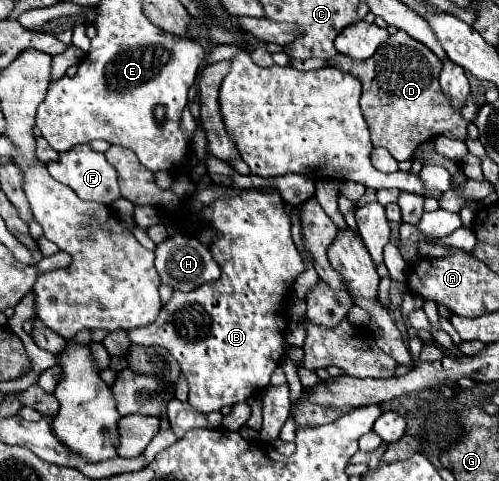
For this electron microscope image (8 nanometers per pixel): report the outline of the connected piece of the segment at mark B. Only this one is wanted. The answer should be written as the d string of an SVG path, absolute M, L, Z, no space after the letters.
M110 146L110 150L104 156L118 172L122 198L138 206L156 208L158 212L168 216L166 220L170 224L180 224L194 230L216 230L216 238L210 244L210 252L222 270L218 280L206 282L194 292L174 292L170 302L162 306L158 318L150 326L142 326L138 330L128 332L130 340L142 346L162 346L178 360L190 386L188 404L202 414L210 414L214 410L220 410L222 406L244 402L250 396L262 392L270 384L272 372L284 358L284 332L289 322L289 313L284 313L288 305L284 304L290 299L294 280L306 270L306 262L302 260L300 252L296 250L290 238L290 218L286 214L280 194L262 193L254 189L242 191L236 197L226 200L214 200L208 206L196 200L182 200L172 190L158 188L154 182L154 174L148 168L144 168L138 162L136 154L128 148Z

